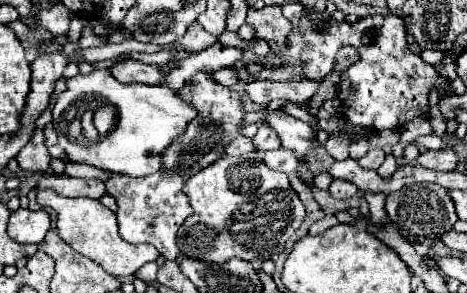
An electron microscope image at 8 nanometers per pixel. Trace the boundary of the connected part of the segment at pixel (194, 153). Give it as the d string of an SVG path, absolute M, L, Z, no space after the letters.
M196 72L182 90L178 90L180 98L186 98L196 110L198 116L186 130L182 138L174 138L170 150L162 154L162 166L158 172L146 178L130 178L126 174L110 174L104 182L106 192L116 198L118 204L118 228L126 242L130 244L152 244L166 260L176 260L180 250L176 246L176 232L182 226L184 218L192 214L188 198L184 194L184 184L198 170L226 156L226 146L242 132L244 108L242 96L228 86L222 86L212 78L210 72Z

